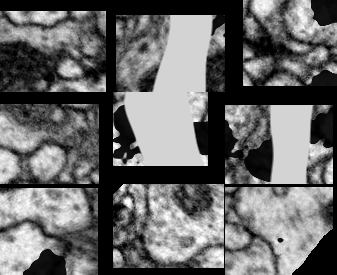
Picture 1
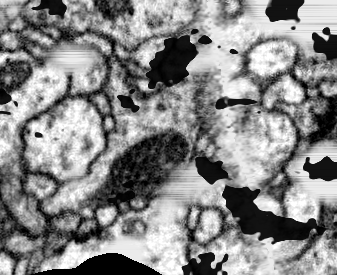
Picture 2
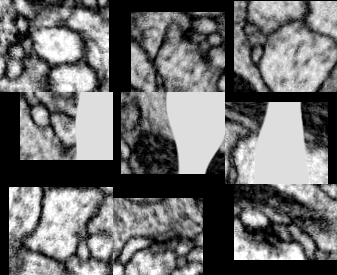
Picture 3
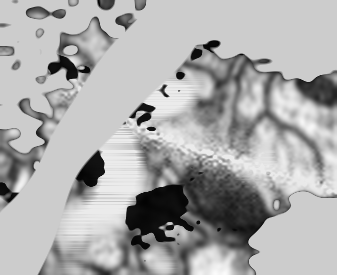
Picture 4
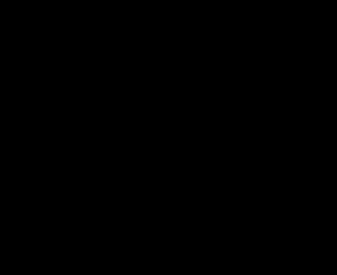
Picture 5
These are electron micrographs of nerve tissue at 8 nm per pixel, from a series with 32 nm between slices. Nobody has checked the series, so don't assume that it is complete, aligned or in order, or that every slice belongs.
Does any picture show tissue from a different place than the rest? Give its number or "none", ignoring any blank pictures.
none

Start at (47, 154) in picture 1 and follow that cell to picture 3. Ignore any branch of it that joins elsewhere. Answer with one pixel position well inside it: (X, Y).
(75, 80)

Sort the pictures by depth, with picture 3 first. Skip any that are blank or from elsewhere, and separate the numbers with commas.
3, 4, 2, 1

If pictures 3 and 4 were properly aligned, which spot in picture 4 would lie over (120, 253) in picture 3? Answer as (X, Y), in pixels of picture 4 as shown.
(232, 65)

